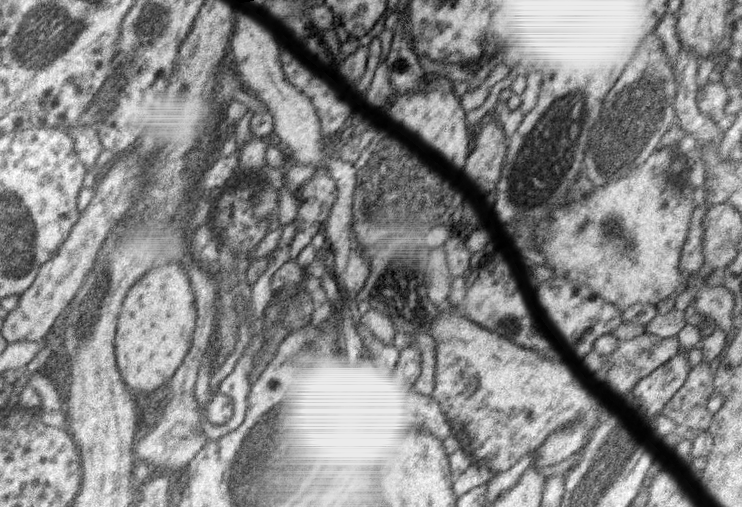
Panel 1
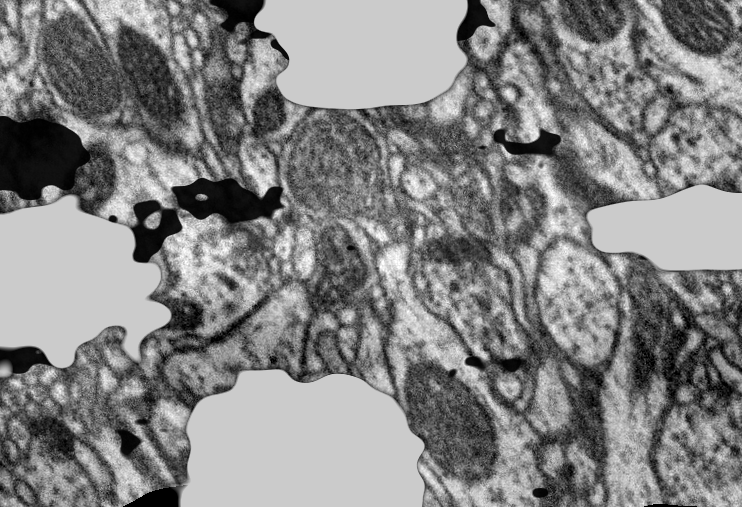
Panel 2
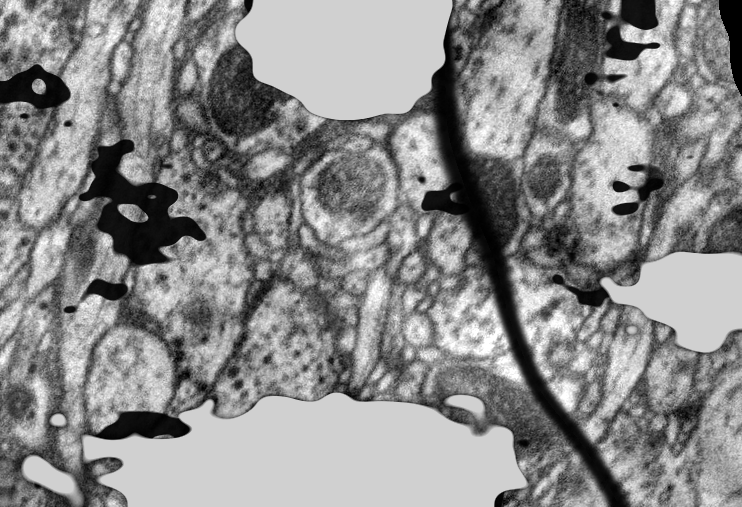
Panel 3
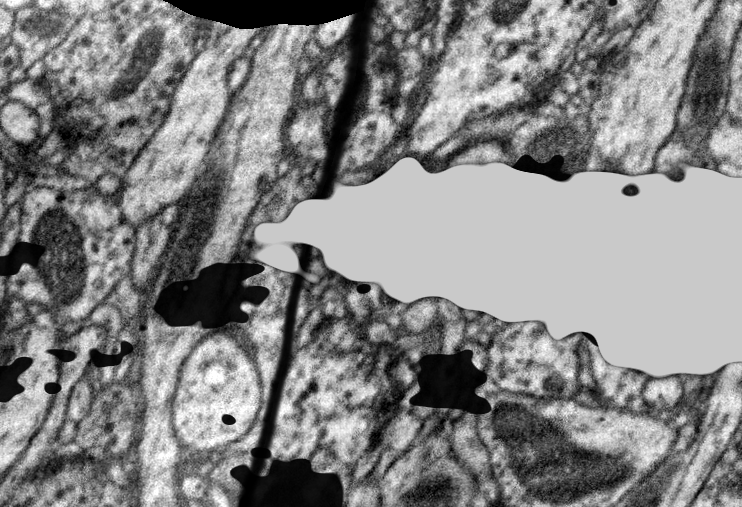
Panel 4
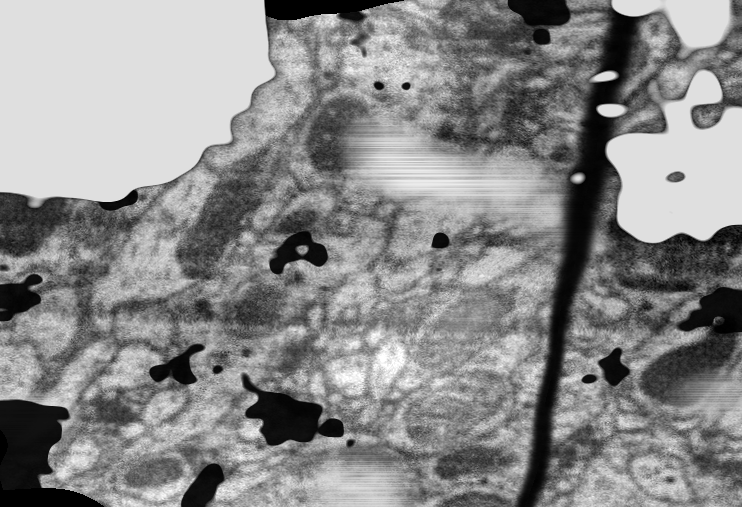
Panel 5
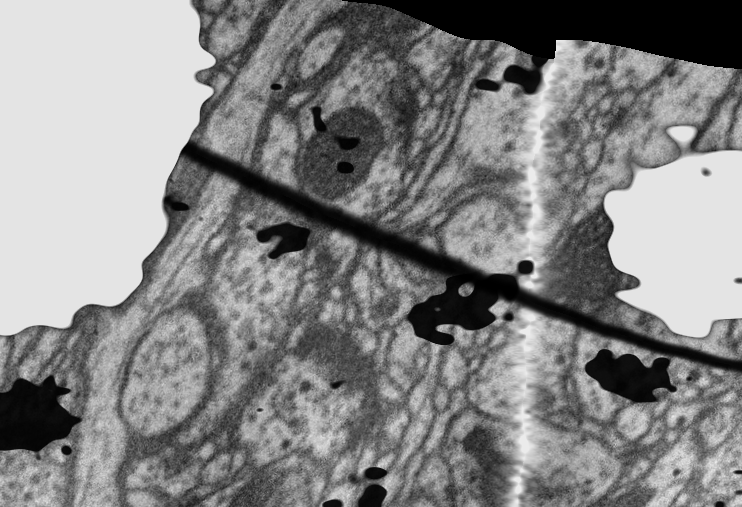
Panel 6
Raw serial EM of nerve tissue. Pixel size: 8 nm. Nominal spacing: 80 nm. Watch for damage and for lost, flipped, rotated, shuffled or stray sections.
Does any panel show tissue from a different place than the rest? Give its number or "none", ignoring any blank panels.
5

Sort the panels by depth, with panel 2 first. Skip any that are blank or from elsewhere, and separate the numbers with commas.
2, 1, 6, 4, 3

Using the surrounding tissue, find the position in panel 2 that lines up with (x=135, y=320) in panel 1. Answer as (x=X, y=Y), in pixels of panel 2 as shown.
(x=595, y=295)

